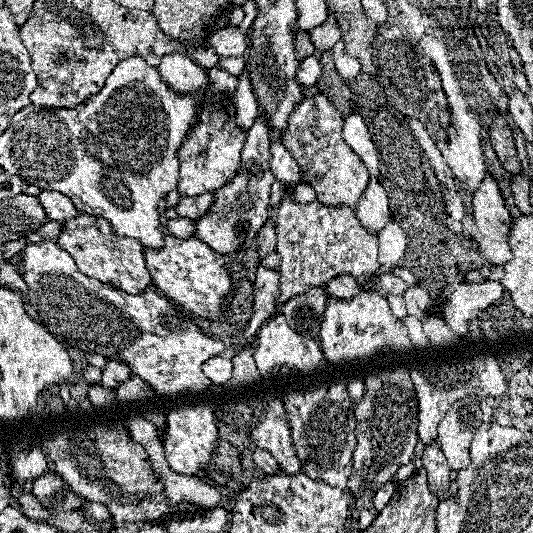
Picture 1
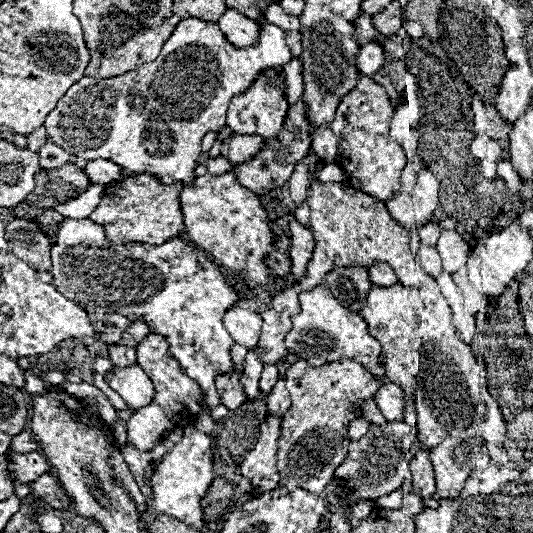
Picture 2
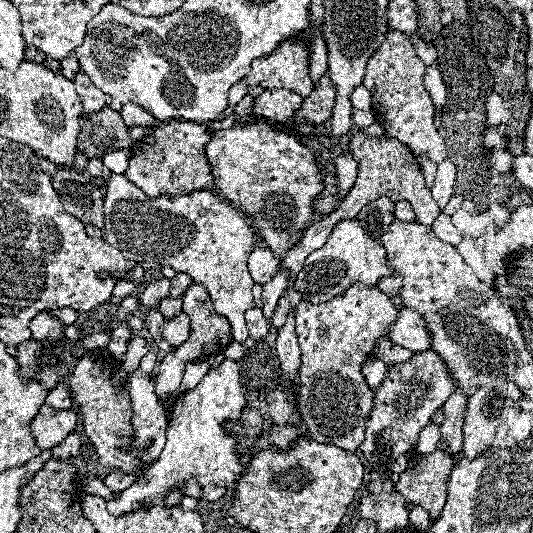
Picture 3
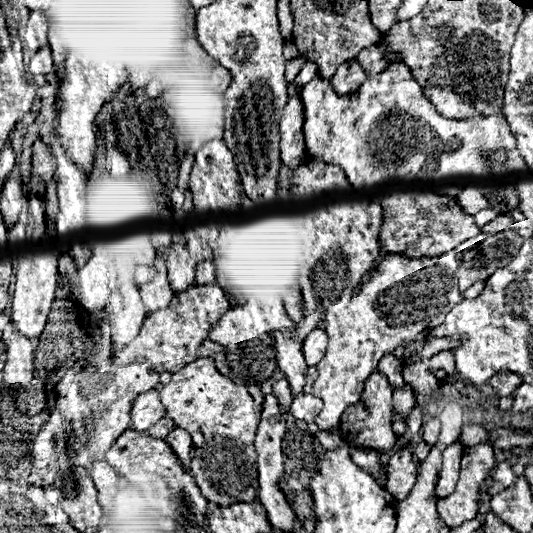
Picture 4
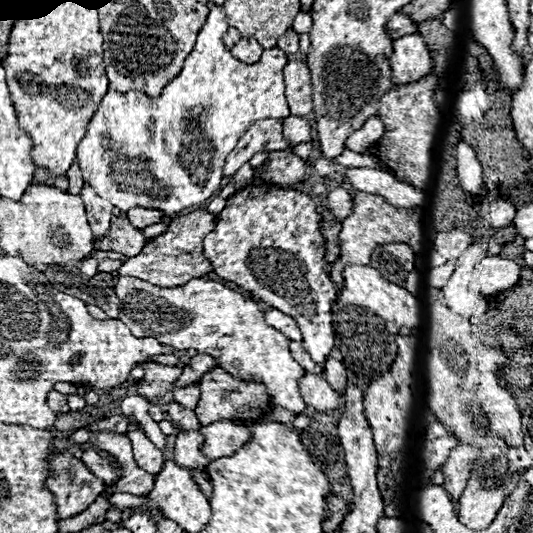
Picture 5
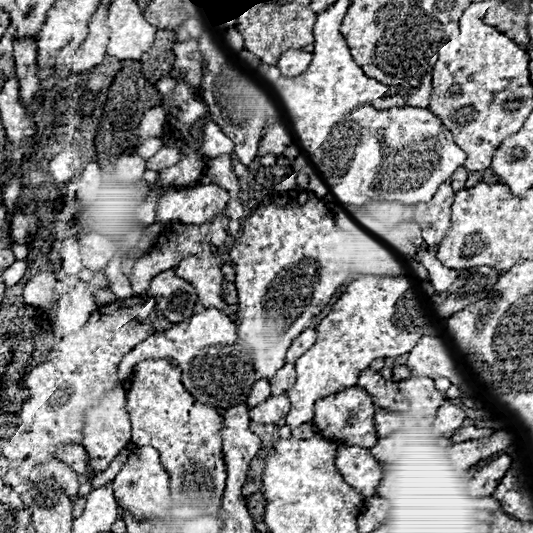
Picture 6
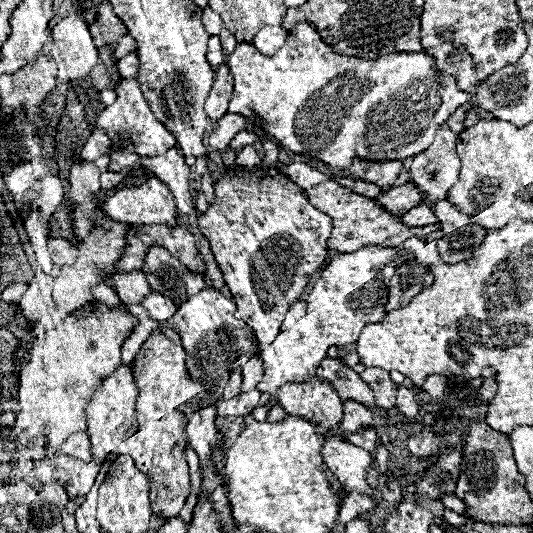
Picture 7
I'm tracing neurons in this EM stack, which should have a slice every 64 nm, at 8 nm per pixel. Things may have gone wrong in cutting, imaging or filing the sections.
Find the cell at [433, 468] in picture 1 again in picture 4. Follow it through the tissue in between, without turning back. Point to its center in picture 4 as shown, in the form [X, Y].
[104, 478]

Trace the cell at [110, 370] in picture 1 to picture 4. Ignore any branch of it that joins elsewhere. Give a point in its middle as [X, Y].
[392, 368]

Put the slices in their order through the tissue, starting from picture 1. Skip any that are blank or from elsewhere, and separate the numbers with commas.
1, 2, 3, 4, 5, 6, 7

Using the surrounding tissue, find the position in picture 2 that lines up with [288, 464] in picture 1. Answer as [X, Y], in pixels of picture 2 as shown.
[267, 483]

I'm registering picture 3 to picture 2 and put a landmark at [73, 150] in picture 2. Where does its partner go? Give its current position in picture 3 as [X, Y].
[105, 89]

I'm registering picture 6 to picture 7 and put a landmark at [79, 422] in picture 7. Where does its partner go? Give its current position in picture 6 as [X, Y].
[65, 428]

